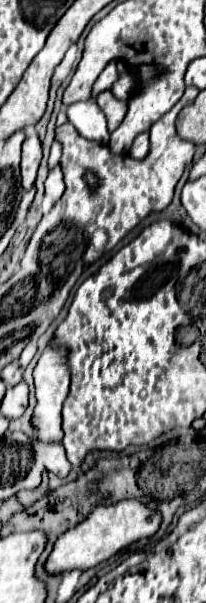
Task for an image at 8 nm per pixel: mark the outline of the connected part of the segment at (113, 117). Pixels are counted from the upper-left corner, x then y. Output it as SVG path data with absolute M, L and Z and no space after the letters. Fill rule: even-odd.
M107 89L107 91L101 91L95 101L97 101L99 109L101 109L101 111L105 113L105 117L107 117L107 129L109 129L109 133L115 131L115 129L119 127L119 123L123 121L123 115L127 113L127 103L119 101L109 89Z

